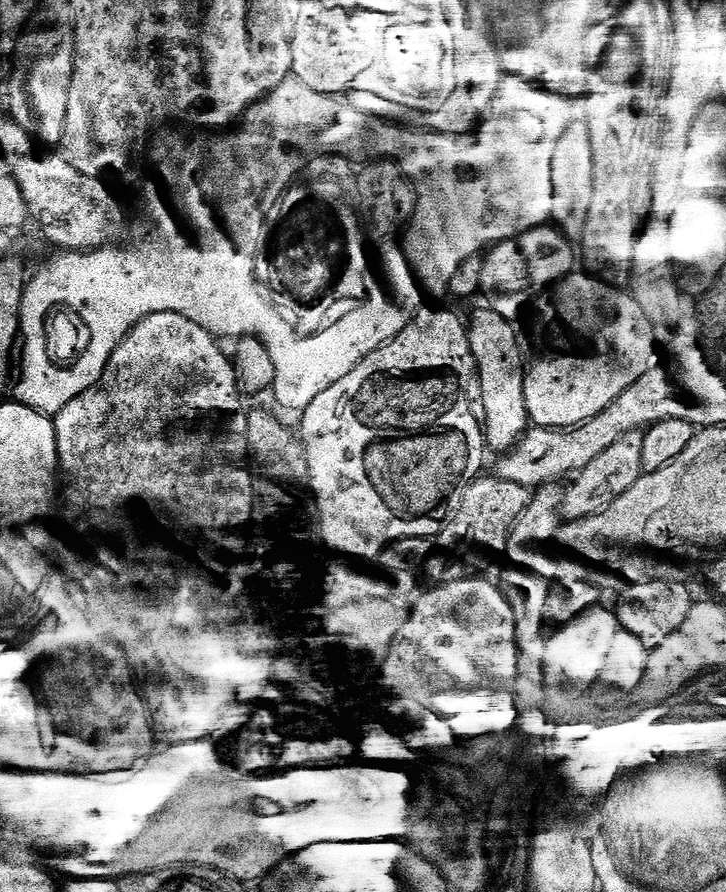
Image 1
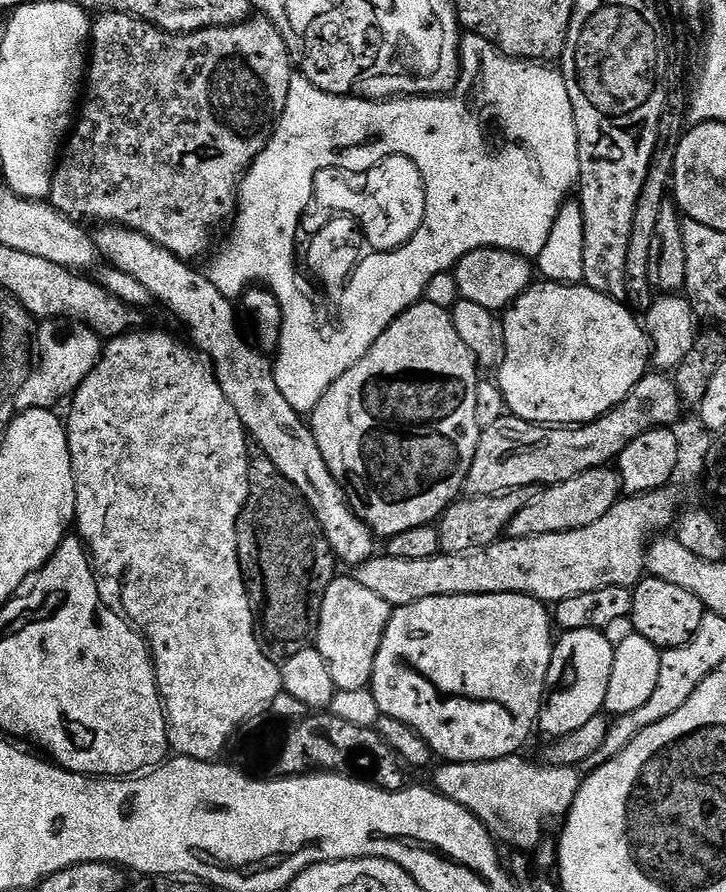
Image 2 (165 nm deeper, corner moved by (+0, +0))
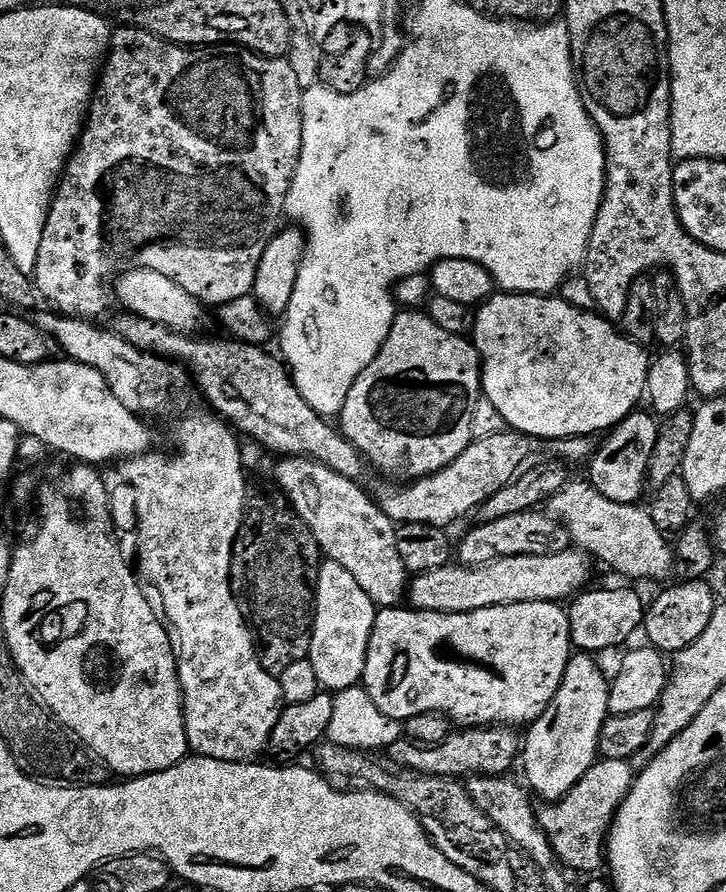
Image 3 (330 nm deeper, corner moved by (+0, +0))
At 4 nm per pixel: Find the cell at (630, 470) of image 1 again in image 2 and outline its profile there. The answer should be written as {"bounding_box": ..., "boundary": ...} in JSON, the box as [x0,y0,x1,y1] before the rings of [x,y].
{"bounding_box":[507,467,621,540],"boundary":[[[615,467],[586,470],[561,484],[547,485],[535,500],[531,500],[529,504],[522,506],[522,510],[518,510],[518,514],[514,514],[514,518],[508,523],[507,535],[517,540],[590,526],[590,522],[598,522],[598,518],[608,513],[621,496],[620,473]]]}

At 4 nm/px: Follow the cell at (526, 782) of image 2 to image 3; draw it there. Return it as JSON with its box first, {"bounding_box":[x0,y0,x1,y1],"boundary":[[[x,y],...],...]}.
{"bounding_box":[538,759,634,874],"boundary":[[[597,759],[590,770],[586,770],[586,774],[576,785],[568,791],[560,800],[545,803],[538,812],[538,819],[542,830],[548,836],[548,840],[552,843],[552,849],[556,851],[557,861],[569,873],[572,872],[592,872],[588,874],[596,874],[596,872],[605,867],[606,864],[606,845],[608,843],[608,829],[612,827],[612,820],[616,817],[616,811],[620,808],[620,803],[628,797],[628,792],[632,788],[634,779],[633,765],[626,760],[605,760]]]}

